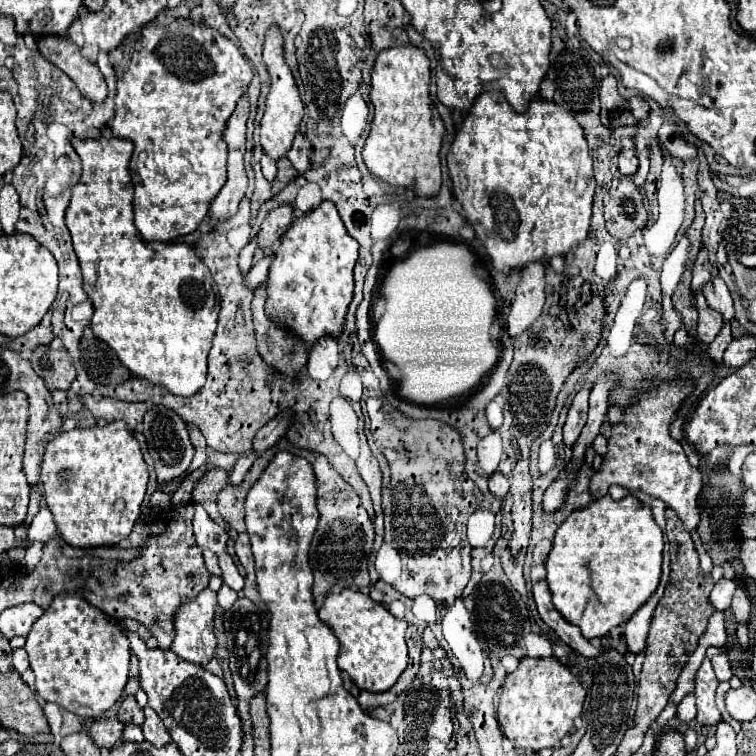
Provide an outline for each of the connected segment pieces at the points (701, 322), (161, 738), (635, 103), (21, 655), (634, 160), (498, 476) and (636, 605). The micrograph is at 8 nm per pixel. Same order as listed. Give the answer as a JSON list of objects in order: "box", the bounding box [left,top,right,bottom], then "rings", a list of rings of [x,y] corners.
[{"box":[694,291,722,343],"rings":[[[700,291],[694,293],[694,301],[696,301],[696,309],[698,309],[698,337],[704,343],[712,343],[714,337],[718,335],[718,331],[722,329],[722,315],[708,307],[708,303]]]},{"box":[142,707,172,747],"rings":[[[146,707],[144,713],[146,713],[146,721],[144,721],[144,725],[142,725],[142,731],[144,731],[146,741],[150,741],[150,743],[156,745],[156,747],[168,745],[172,739],[170,739],[170,735],[168,735],[162,719],[158,717],[158,713],[156,713],[154,709],[150,709],[150,707]]]},{"box":[630,95,648,121],"rings":[[[638,95],[630,99],[630,109],[632,109],[632,115],[636,121],[642,121],[648,115],[648,103],[646,103],[646,99],[642,99]]]},{"box":[12,649,28,673],"rings":[[[16,649],[12,663],[14,663],[14,669],[16,669],[18,673],[24,673],[24,671],[28,669],[28,653],[26,653],[24,649]]]},{"box":[618,149,638,175],"rings":[[[622,149],[618,155],[618,169],[622,175],[634,175],[638,169],[638,157],[634,149]]]},{"box":[488,471,510,497],"rings":[[[494,471],[490,481],[488,481],[488,489],[490,489],[492,495],[504,497],[508,493],[508,489],[510,489],[510,483],[508,483],[508,479],[500,471]]]},{"box":[546,495,662,639],"rings":[[[604,495],[588,507],[570,513],[566,521],[556,529],[552,551],[546,559],[546,581],[554,607],[566,621],[578,625],[586,639],[604,637],[616,625],[626,623],[656,591],[662,573],[662,545],[662,531],[656,525],[650,507],[644,505],[636,495],[628,495],[620,501]]]}]

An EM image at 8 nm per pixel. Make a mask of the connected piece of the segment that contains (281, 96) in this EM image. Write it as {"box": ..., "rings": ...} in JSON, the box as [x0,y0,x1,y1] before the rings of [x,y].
{"box":[260,27,304,161],"rings":[[[272,27],[268,31],[268,37],[266,37],[266,43],[264,43],[264,53],[262,53],[262,59],[268,67],[268,73],[272,77],[272,89],[268,93],[268,99],[266,99],[266,111],[264,111],[264,117],[260,121],[260,143],[262,143],[262,149],[266,151],[266,155],[270,155],[274,161],[280,161],[282,157],[286,157],[286,153],[290,151],[290,145],[294,141],[294,135],[298,133],[300,129],[300,121],[304,117],[304,105],[300,101],[300,93],[298,93],[298,87],[296,87],[296,81],[288,69],[288,65],[284,63],[284,47],[282,47],[282,35],[278,33],[276,27]]]}

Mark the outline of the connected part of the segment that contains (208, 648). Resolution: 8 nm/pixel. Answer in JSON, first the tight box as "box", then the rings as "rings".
{"box":[170,589,216,665],"rings":[[[204,589],[198,597],[178,609],[174,619],[176,637],[170,651],[174,651],[180,659],[196,665],[206,665],[214,657],[216,603],[216,593],[212,589]]]}

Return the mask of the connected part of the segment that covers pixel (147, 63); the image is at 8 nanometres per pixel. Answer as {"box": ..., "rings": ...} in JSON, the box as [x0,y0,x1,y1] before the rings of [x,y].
{"box":[108,19,252,241],"rings":[[[174,19],[170,25],[150,23],[126,37],[116,79],[116,113],[108,127],[116,137],[134,143],[134,225],[146,241],[172,241],[180,235],[188,235],[204,221],[212,199],[226,183],[228,149],[222,133],[236,101],[252,81],[252,65],[240,53],[240,47],[216,29],[188,19]]]}

